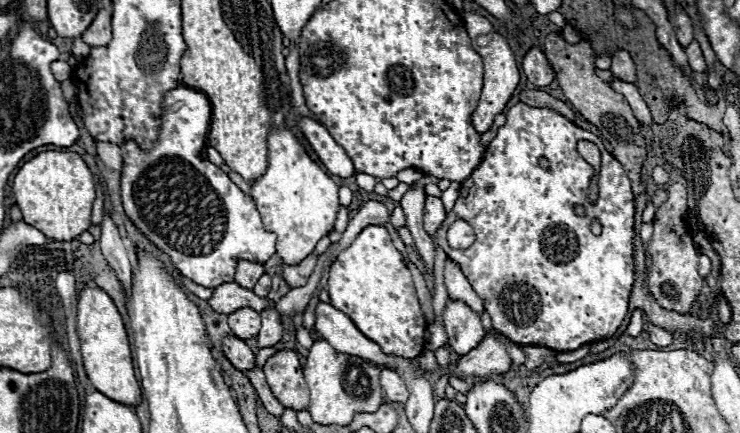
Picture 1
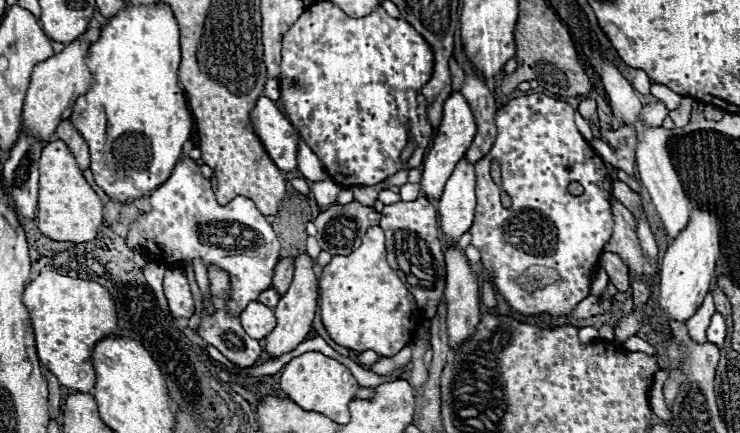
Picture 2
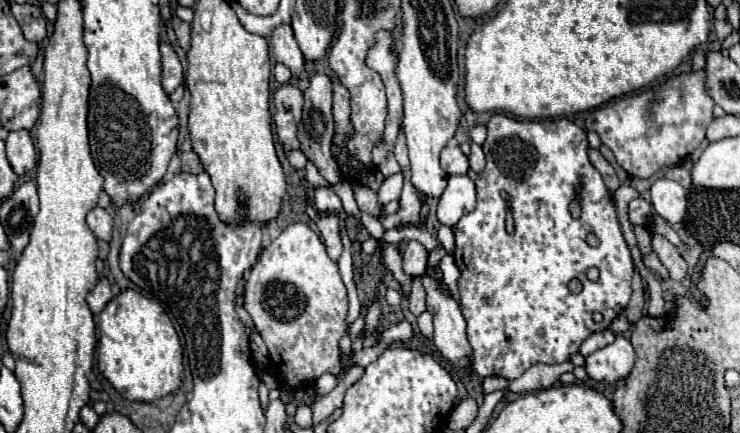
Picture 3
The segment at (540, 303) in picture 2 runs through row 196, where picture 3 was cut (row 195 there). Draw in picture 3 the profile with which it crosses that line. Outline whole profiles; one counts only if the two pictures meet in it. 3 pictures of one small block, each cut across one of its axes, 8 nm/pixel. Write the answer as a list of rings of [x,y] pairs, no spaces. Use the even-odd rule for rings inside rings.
[[[494,114],[488,122],[488,138],[484,142],[484,154],[486,154],[486,168],[478,174],[476,178],[476,194],[478,194],[478,204],[474,208],[474,212],[462,216],[458,220],[458,224],[452,228],[454,230],[454,238],[456,238],[456,250],[454,250],[454,260],[456,260],[456,266],[460,270],[460,278],[458,278],[458,292],[460,292],[460,306],[462,306],[462,314],[468,322],[468,342],[472,346],[472,354],[470,354],[470,364],[472,364],[472,370],[480,376],[480,378],[488,378],[488,376],[502,376],[502,378],[508,378],[508,380],[514,380],[518,376],[522,376],[532,364],[536,362],[544,362],[544,364],[562,364],[562,362],[568,362],[572,354],[576,354],[580,350],[580,344],[594,332],[604,332],[612,320],[628,306],[630,302],[630,294],[632,294],[632,274],[634,274],[634,264],[632,264],[632,256],[630,256],[630,248],[626,246],[624,238],[622,238],[622,232],[620,232],[620,224],[618,224],[618,218],[616,218],[616,208],[612,204],[612,196],[600,176],[600,172],[590,164],[588,160],[588,150],[590,150],[590,144],[588,144],[588,138],[586,138],[586,132],[576,126],[574,122],[566,120],[566,118],[560,118],[560,120],[514,120],[514,118],[508,118],[504,114]],[[502,192],[508,192],[510,194],[510,200],[512,200],[512,218],[514,218],[514,232],[508,234],[506,232],[506,202],[502,198]],[[572,200],[578,200],[580,202],[580,210],[582,210],[582,216],[578,220],[574,220],[570,216],[570,202]],[[594,232],[598,238],[600,238],[600,244],[596,248],[588,246],[586,244],[586,234]],[[596,266],[600,270],[600,278],[596,282],[590,282],[586,278],[586,270]],[[572,278],[578,278],[582,282],[582,292],[580,294],[572,294],[568,290],[568,282]],[[594,312],[600,312],[604,316],[604,322],[602,324],[596,324],[592,320],[592,314]]]

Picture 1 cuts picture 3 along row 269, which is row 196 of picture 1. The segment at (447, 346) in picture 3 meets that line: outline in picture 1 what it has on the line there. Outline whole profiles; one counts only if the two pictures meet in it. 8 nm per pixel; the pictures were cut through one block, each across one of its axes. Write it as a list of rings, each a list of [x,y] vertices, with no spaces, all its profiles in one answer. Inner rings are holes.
[[[428,196],[426,198],[426,210],[424,210],[424,228],[426,232],[432,236],[444,222],[444,206],[440,202],[440,198],[436,196]]]

